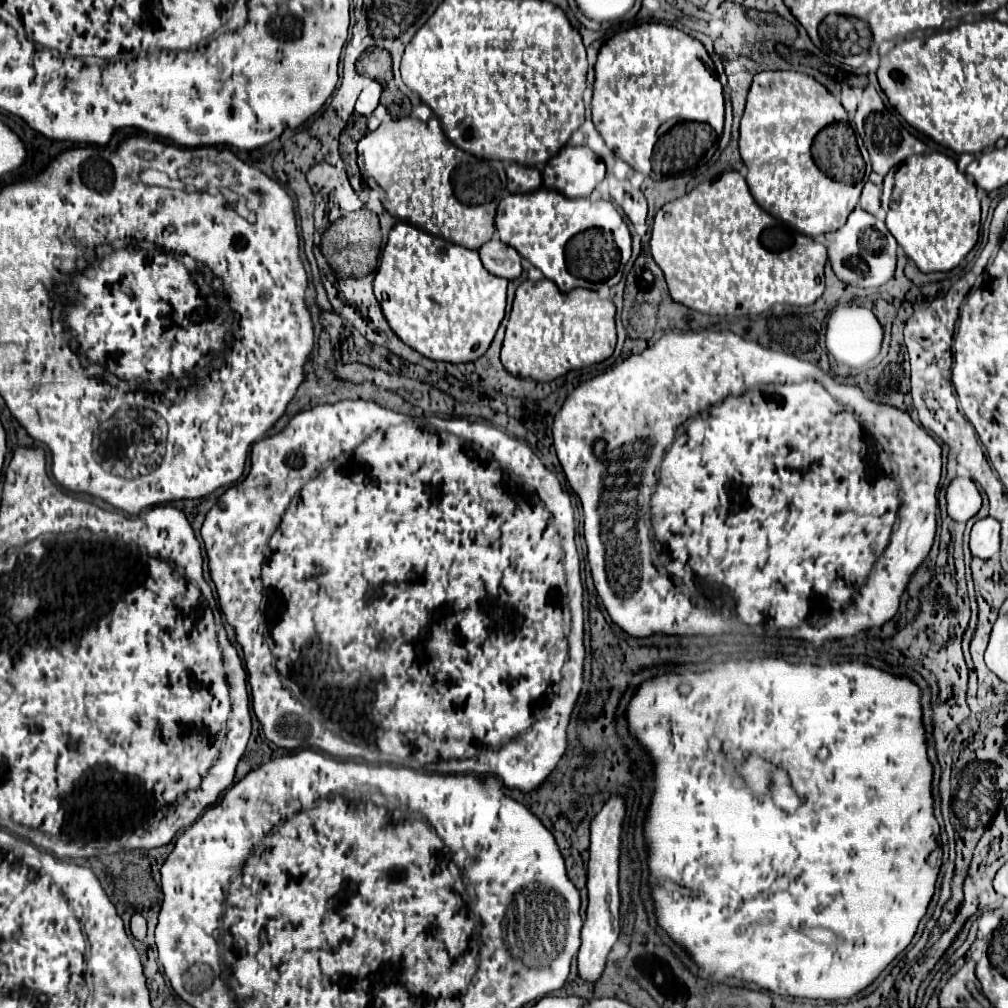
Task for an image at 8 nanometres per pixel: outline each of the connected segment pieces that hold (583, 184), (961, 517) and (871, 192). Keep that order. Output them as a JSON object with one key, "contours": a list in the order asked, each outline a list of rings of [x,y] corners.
{"contours":[[[[566,145],[542,171],[544,187],[554,189],[564,197],[588,197],[604,175],[604,161],[584,145]]],[[[956,477],[948,487],[946,499],[948,499],[948,515],[960,523],[972,519],[982,507],[980,491],[968,477]]],[[[866,181],[859,200],[862,209],[879,219],[885,218],[885,213],[881,208],[881,188],[876,187],[872,181]]]]}

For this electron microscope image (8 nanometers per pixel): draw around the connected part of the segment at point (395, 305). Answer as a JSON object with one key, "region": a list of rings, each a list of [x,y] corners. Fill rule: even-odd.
{"region":[[[396,223],[390,231],[388,243],[380,255],[374,293],[390,329],[412,349],[434,361],[468,363],[482,357],[500,327],[506,311],[506,285],[508,281],[488,273],[476,251],[454,245],[434,237],[410,223]]]}

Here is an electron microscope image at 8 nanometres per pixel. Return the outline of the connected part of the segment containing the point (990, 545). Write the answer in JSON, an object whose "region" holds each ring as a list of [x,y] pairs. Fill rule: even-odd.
{"region":[[[992,517],[974,523],[970,533],[970,549],[974,557],[992,559],[1000,551],[1000,523]]]}

